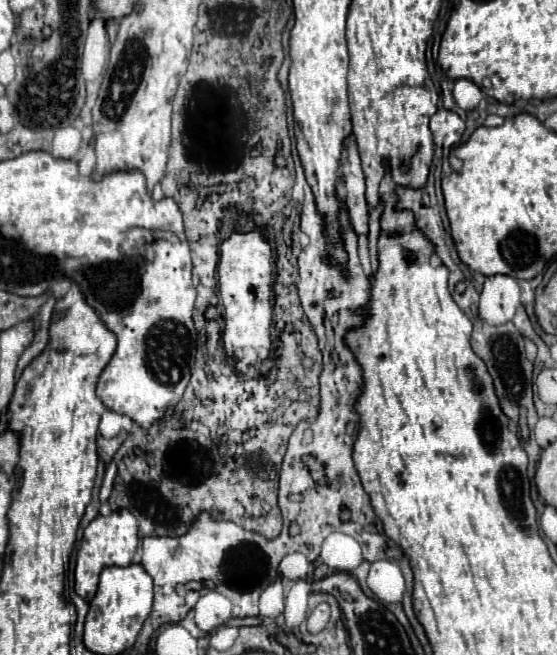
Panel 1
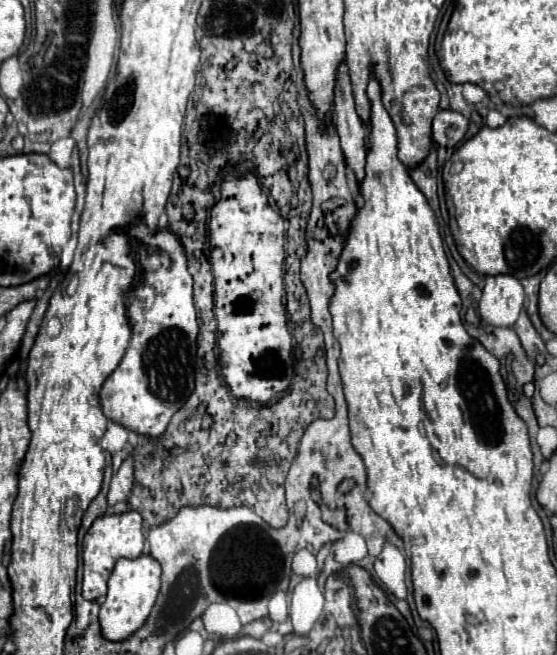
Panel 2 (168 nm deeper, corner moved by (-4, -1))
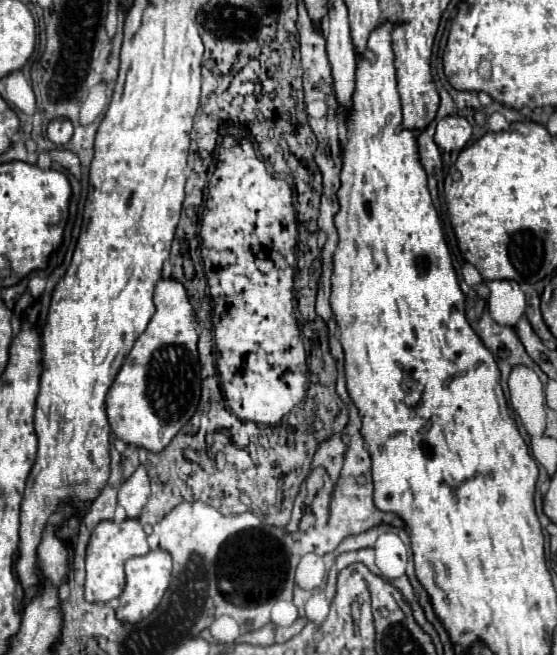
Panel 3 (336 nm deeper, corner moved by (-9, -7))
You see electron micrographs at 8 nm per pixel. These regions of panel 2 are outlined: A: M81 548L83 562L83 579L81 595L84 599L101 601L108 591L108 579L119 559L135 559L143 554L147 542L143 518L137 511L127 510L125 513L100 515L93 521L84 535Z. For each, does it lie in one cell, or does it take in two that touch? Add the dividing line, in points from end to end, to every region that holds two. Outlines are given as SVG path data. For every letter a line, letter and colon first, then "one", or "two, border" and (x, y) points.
A: one

